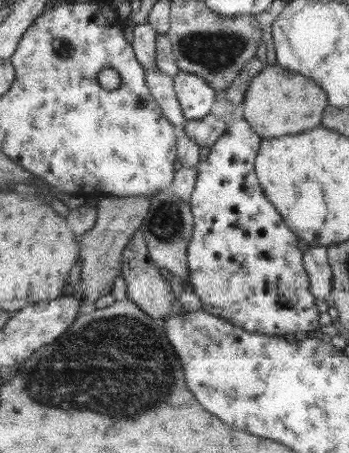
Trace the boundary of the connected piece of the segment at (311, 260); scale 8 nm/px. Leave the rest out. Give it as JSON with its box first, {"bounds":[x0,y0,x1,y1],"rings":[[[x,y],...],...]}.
{"bounds":[303,246,333,298],"rings":[[[310,246],[303,253],[303,263],[311,281],[311,291],[320,298],[330,296],[333,289],[333,270],[329,263],[328,247]]]}

